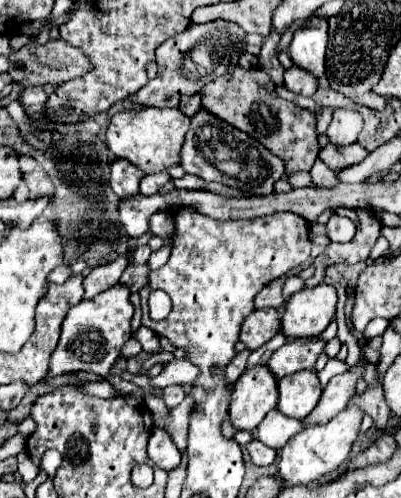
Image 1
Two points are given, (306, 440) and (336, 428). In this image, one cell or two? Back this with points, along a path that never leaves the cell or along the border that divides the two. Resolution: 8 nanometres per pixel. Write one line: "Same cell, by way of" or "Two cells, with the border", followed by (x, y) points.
Same cell, by way of (321, 431)

